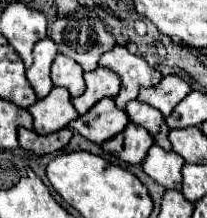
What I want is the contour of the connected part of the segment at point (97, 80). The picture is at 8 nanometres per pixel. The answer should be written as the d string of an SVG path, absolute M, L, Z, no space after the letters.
M97 68L93 72L85 72L85 92L77 98L71 98L71 104L79 114L89 112L93 104L97 104L101 98L115 98L119 94L119 76L107 68Z

